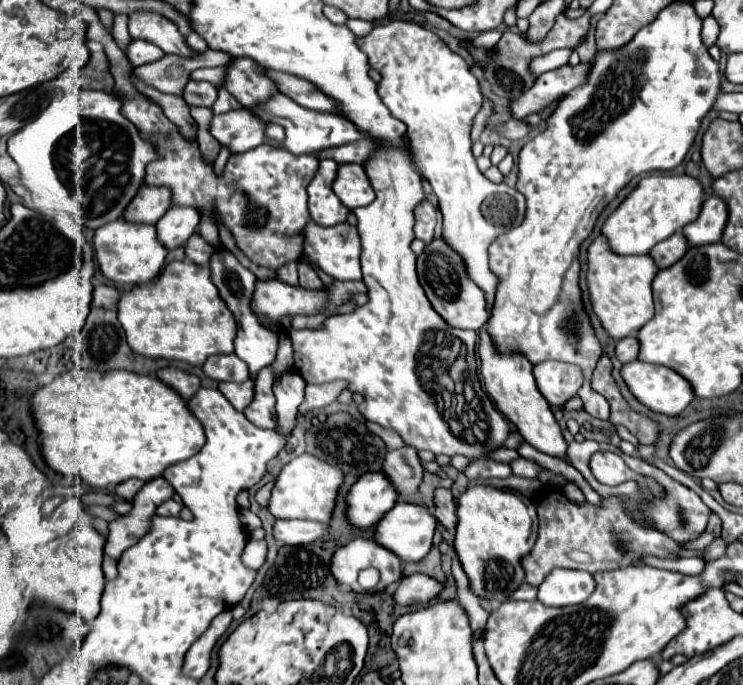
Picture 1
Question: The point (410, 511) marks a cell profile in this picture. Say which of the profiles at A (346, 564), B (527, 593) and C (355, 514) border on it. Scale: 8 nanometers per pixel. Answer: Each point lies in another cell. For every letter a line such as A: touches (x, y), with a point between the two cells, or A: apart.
A: touches (388, 549)
B: apart
C: touches (388, 510)

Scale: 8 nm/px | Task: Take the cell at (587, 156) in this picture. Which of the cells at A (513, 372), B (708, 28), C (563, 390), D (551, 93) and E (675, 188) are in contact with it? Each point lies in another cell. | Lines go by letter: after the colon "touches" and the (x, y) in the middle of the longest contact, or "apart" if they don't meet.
A: touches (505, 353)
B: touches (701, 37)
C: touches (567, 362)
D: touches (579, 85)
E: touches (657, 172)

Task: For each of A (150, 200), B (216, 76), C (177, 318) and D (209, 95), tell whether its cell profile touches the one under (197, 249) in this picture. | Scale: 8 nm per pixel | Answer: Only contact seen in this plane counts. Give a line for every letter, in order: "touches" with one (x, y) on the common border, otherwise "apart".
A: apart
B: apart
C: touches (195, 263)
D: apart

